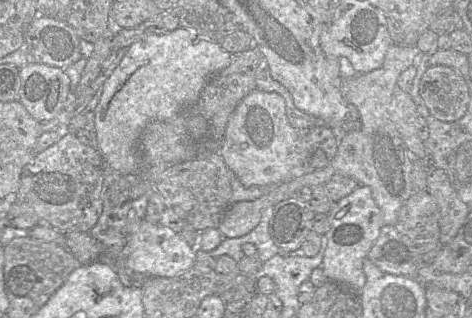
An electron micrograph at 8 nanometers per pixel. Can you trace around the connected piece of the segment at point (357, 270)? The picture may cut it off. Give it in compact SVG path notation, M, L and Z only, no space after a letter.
M359 185L351 194L332 204L329 230L325 235L327 248L321 264L329 281L345 286L359 296L366 283L364 260L368 258L383 225L383 214L375 203L369 186Z

